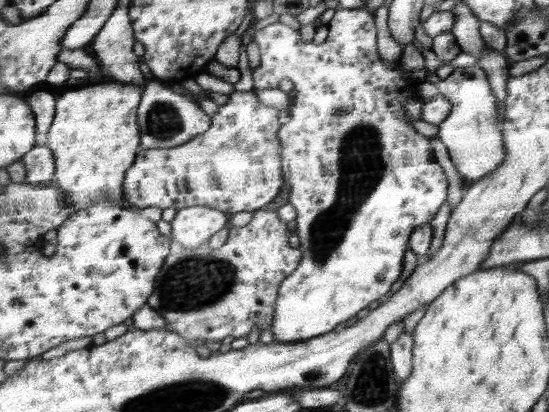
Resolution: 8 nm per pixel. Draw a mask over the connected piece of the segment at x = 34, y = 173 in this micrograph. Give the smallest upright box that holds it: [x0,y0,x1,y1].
[21,144,57,185]

